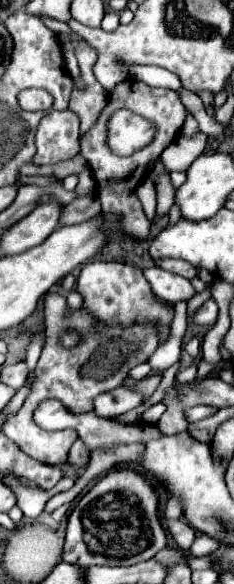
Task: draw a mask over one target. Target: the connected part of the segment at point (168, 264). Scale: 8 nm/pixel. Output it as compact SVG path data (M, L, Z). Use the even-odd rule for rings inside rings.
M157 259L155 263L157 263L161 269L165 269L165 271L173 271L173 273L179 273L179 275L183 275L183 277L187 277L187 279L197 277L195 267L189 265L189 263L185 263L185 261L179 261L179 259Z

